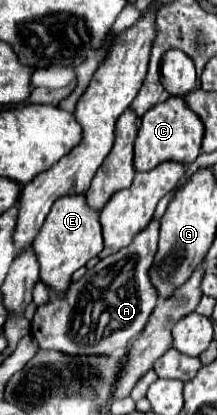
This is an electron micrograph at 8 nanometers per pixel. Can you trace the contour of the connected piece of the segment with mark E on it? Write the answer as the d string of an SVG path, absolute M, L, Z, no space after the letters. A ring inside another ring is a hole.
M66 194L58 198L38 236L34 238L34 250L40 262L40 280L54 290L66 290L70 276L102 250L100 212L86 202L84 194Z

